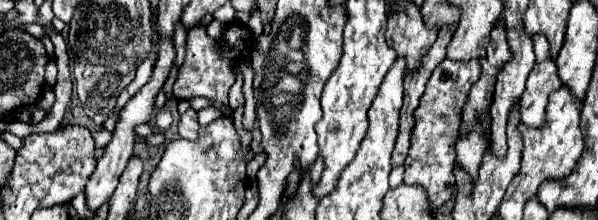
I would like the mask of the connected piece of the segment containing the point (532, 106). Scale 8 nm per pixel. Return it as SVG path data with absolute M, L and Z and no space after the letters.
M534 36L534 52L536 64L526 80L526 90L520 98L520 114L522 122L534 128L542 126L546 120L546 104L550 92L558 90L562 82L558 80L558 66L550 56L550 44L546 36Z

